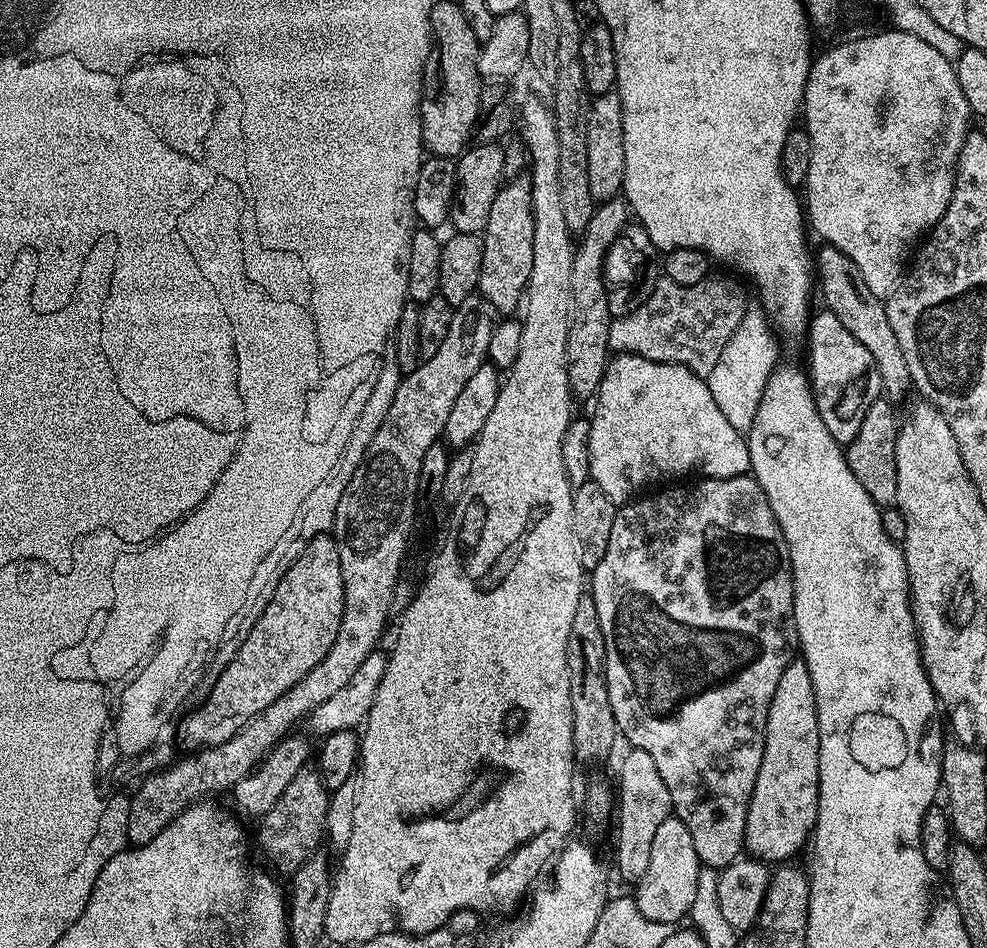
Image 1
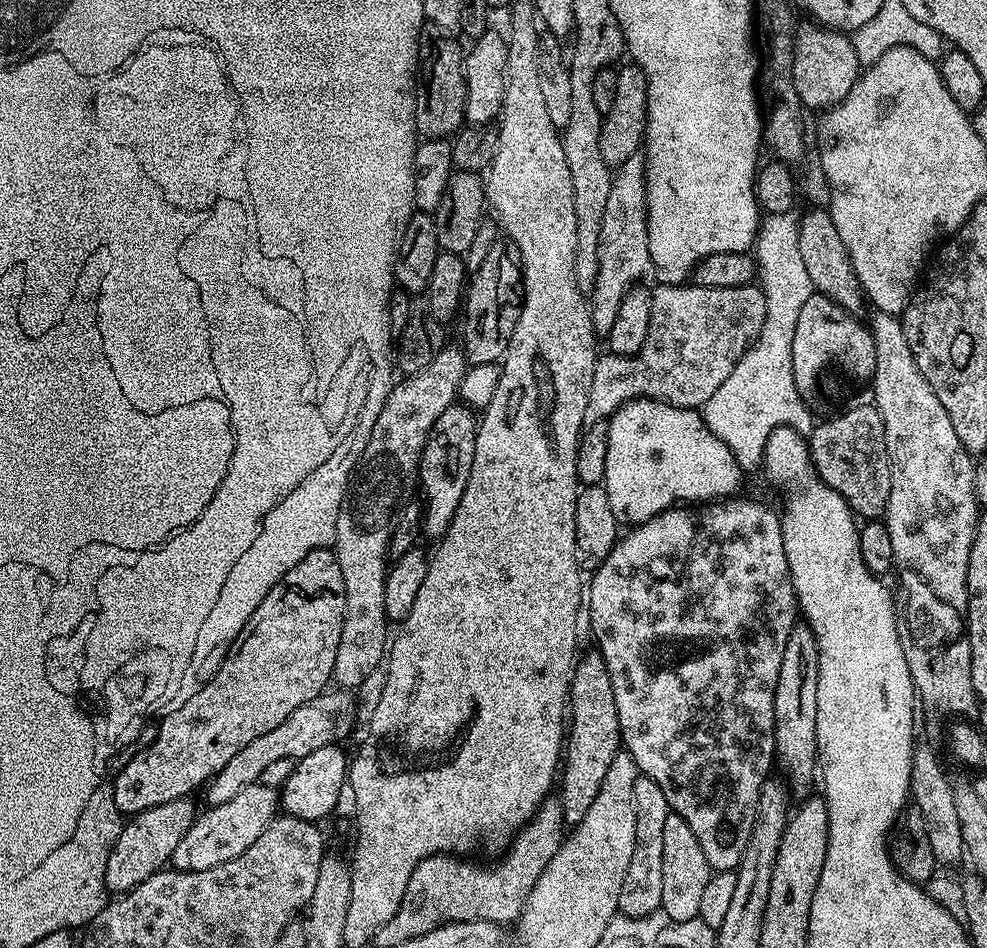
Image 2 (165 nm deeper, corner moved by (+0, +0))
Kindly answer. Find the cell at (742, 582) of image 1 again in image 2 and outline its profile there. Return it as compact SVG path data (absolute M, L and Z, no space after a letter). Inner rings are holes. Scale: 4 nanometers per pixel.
M736 499L709 503L701 507L704 508L701 512L687 512L684 509L687 507L673 506L646 522L629 527L617 539L599 568L591 573L592 585L586 588L586 616L592 619L592 632L596 635L595 647L604 655L610 682L614 686L614 702L618 706L623 747L632 756L639 771L658 782L662 794L666 794L669 809L681 816L690 830L694 830L694 838L698 838L698 846L702 846L702 854L706 854L706 862L713 872L731 872L739 868L742 850L746 850L746 842L750 842L760 791L765 780L769 779L771 772L768 771L774 768L774 694L778 686L778 670L782 670L782 654L786 654L790 630L798 620L796 591L782 542L781 517L777 513L775 516L766 505L756 500Z

